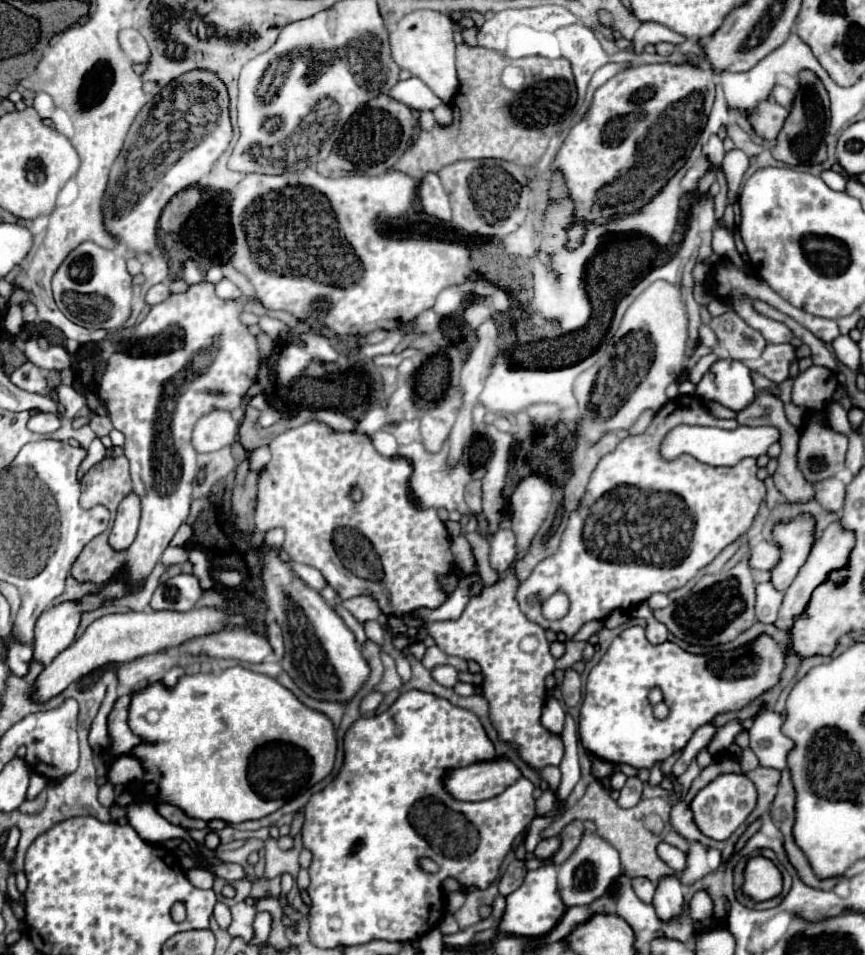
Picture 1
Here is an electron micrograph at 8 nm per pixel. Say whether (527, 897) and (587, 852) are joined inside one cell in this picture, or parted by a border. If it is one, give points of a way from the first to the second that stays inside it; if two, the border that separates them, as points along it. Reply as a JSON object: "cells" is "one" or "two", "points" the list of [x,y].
{"cells":"two","points":[[557,866],[558,893],[561,895],[562,901],[568,908]]}

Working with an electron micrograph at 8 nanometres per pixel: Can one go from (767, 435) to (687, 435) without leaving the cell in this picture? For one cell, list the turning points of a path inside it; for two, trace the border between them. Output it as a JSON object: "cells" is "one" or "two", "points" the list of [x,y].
{"cells":"one","points":[[727,443]]}

